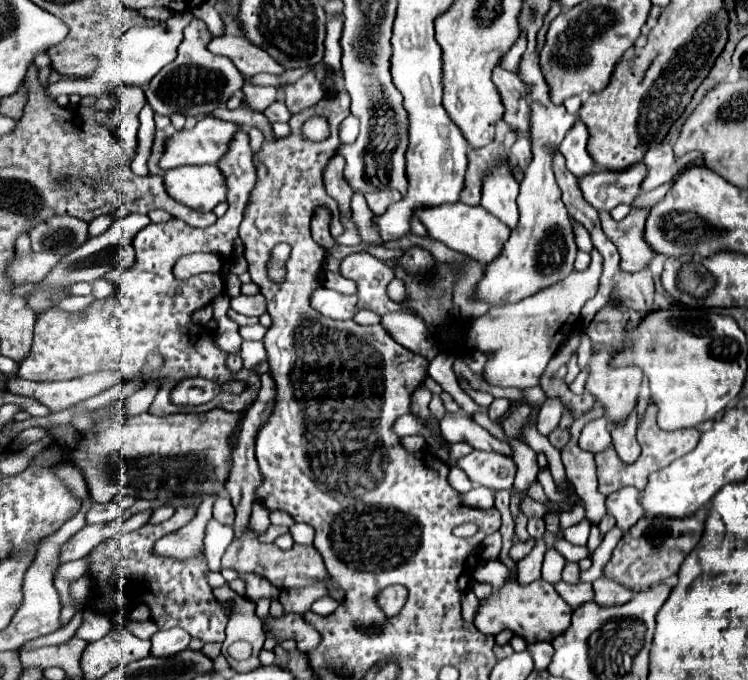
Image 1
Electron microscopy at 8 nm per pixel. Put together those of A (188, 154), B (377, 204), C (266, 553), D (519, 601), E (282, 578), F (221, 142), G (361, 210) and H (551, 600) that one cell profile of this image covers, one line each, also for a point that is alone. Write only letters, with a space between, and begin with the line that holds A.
A F
B
C E
D H
G

